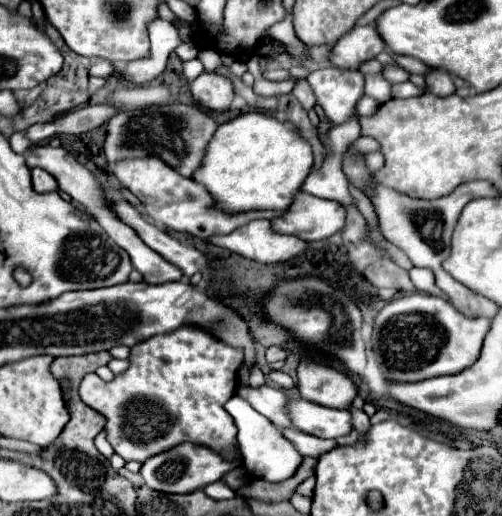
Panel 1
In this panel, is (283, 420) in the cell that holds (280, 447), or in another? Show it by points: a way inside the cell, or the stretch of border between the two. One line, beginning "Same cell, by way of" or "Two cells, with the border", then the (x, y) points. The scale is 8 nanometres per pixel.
Two cells, with the border (236, 395), (241, 396), (244, 400), (248, 400), (256, 412), (266, 416), (270, 422), (273, 422), (282, 430)

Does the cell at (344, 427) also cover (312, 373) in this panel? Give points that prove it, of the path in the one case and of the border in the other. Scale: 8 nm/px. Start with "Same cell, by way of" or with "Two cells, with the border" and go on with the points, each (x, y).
Two cells, with the border (298, 397), (307, 400), (308, 402), (313, 402), (314, 404), (325, 406), (328, 408), (340, 410), (349, 409)

